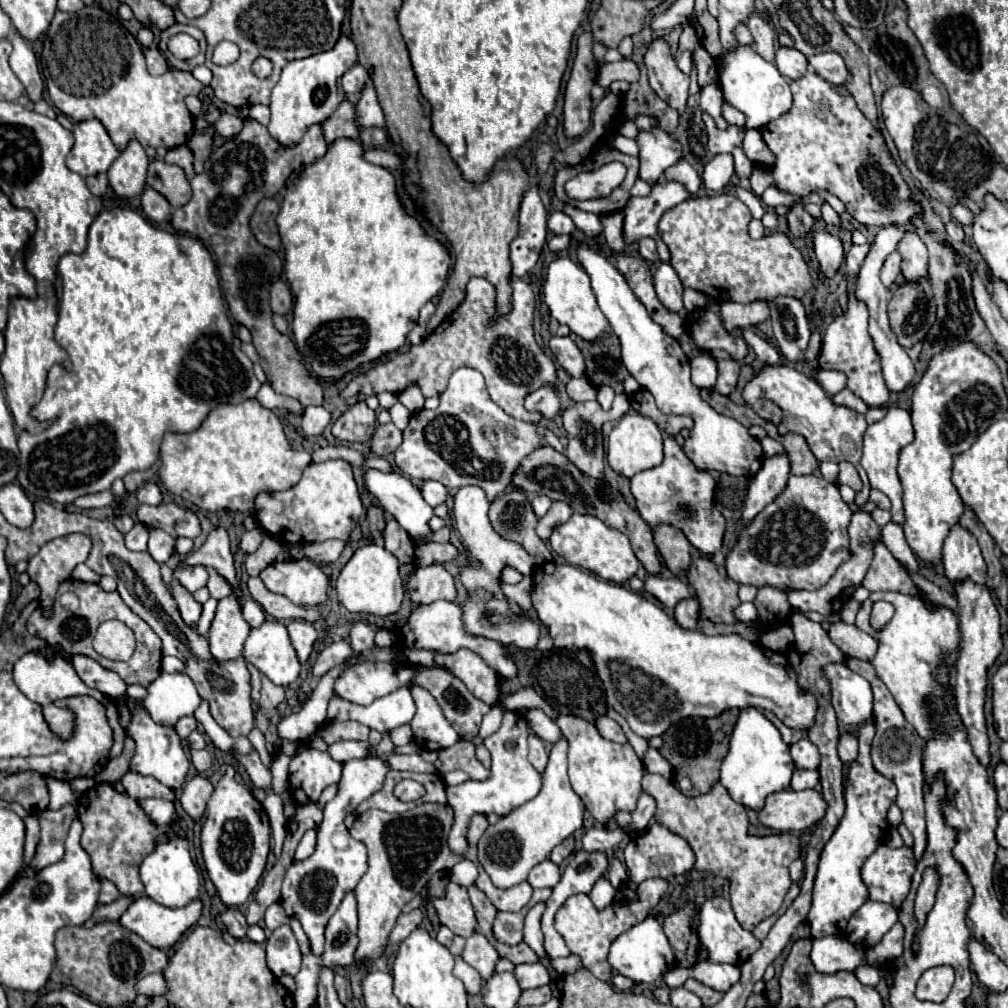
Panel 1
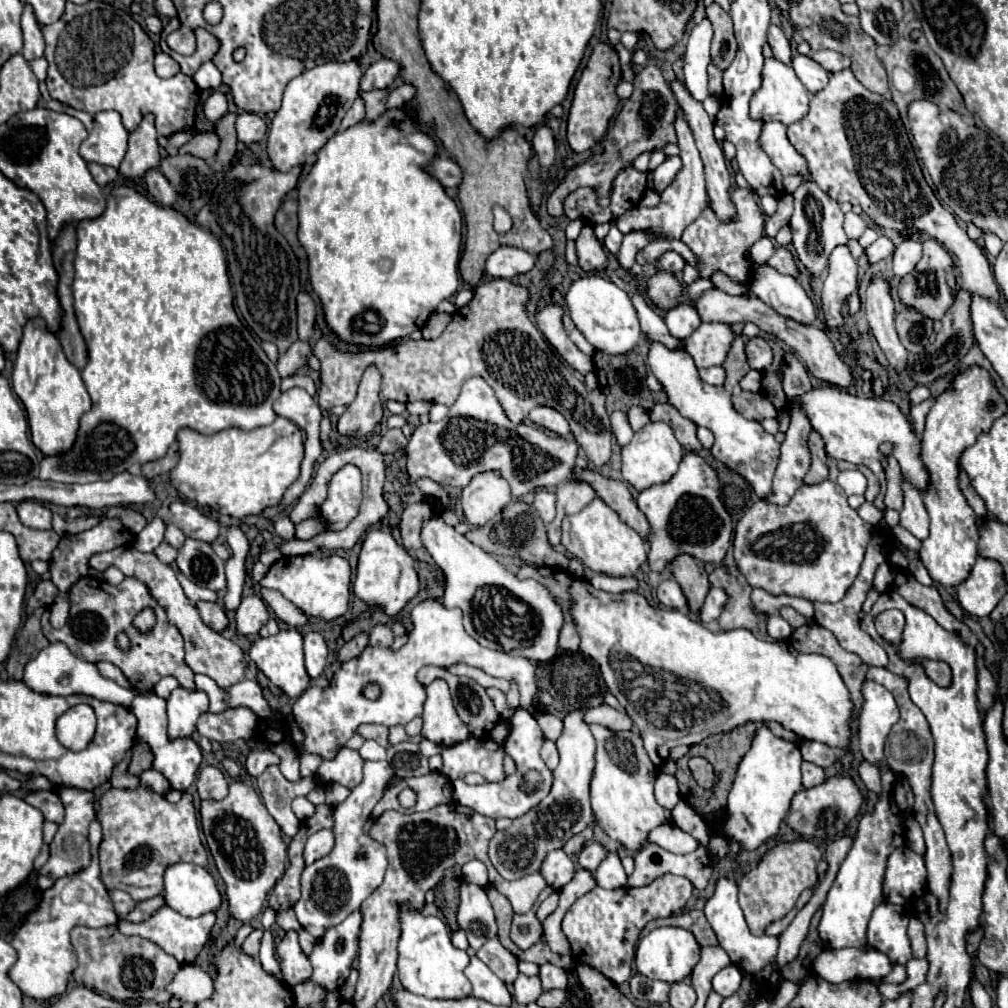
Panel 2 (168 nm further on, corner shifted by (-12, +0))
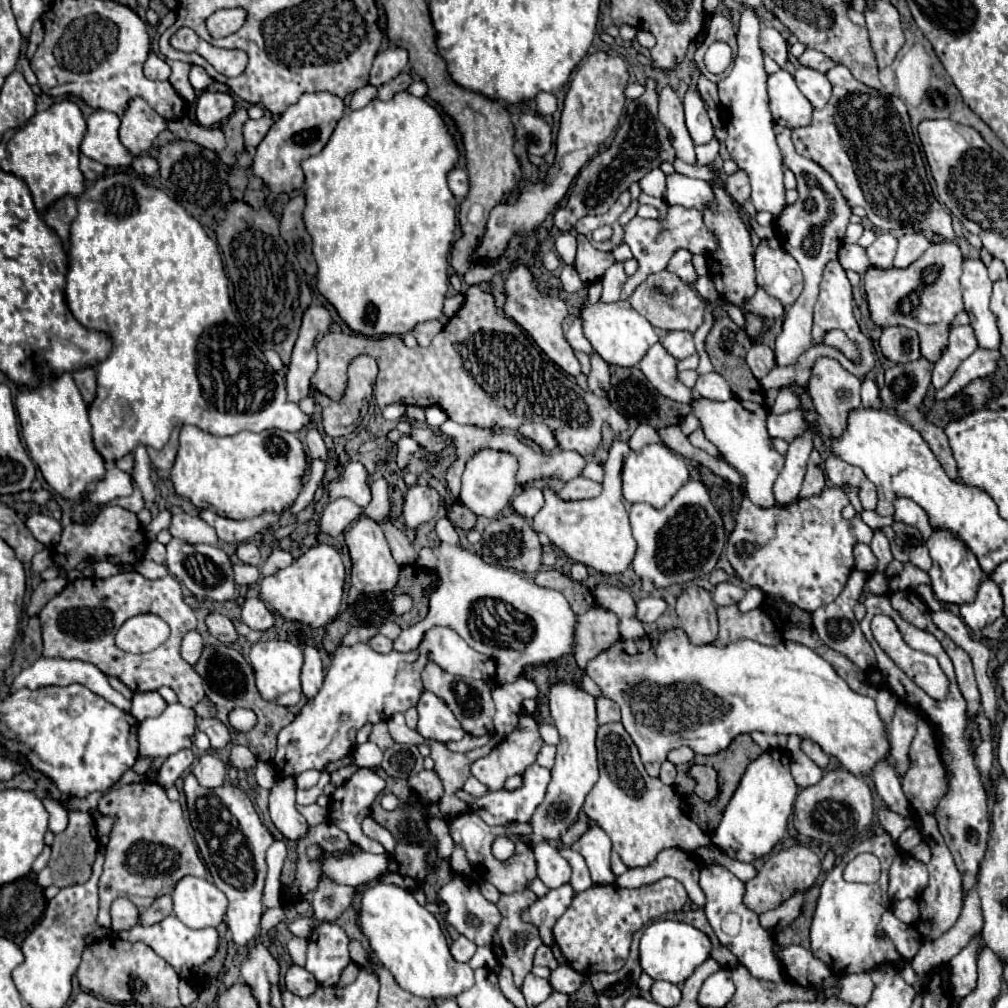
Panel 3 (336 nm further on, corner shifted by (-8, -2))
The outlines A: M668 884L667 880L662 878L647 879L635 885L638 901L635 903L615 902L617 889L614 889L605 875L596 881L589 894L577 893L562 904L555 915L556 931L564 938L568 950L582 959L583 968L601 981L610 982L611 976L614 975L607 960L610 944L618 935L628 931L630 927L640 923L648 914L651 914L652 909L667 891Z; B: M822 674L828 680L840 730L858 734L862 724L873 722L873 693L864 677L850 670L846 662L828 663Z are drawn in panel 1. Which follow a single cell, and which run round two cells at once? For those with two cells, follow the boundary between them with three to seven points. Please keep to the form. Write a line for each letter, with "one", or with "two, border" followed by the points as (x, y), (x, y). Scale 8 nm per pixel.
A: two, border (589, 894), (591, 903), (598, 910), (614, 902)
B: one

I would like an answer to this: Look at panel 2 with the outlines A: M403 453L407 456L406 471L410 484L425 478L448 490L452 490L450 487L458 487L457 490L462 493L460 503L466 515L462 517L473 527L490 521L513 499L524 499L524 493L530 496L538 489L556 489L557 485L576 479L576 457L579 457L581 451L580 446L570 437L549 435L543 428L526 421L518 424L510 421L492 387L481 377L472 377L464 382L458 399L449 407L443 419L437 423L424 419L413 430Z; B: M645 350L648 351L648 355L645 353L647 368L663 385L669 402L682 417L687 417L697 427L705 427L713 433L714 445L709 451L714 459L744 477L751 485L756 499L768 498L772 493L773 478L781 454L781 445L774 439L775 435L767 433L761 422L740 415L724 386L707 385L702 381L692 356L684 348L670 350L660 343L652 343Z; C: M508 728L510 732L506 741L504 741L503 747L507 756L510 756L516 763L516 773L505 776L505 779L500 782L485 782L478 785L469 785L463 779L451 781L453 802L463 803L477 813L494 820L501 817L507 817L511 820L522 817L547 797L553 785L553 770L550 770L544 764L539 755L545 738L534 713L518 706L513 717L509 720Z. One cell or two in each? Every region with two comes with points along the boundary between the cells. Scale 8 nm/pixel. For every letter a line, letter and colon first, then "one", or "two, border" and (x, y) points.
A: two, border (459, 489), (478, 472), (495, 469), (506, 480), (510, 493), (514, 498)
B: one
C: one

